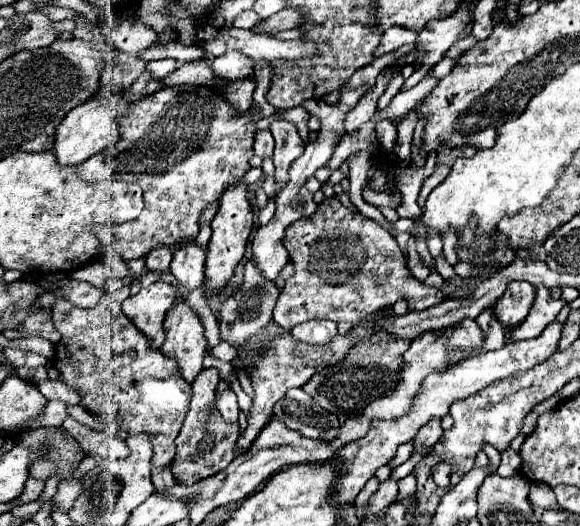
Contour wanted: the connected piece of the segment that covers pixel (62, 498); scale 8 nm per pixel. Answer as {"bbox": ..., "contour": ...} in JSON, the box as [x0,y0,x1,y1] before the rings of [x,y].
{"bbox":[53,474,83,510],"contour":[[[73,474],[63,478],[59,482],[59,488],[57,488],[57,494],[53,496],[53,506],[59,506],[63,510],[71,510],[75,498],[83,492],[83,480],[81,478],[75,478]]]}

